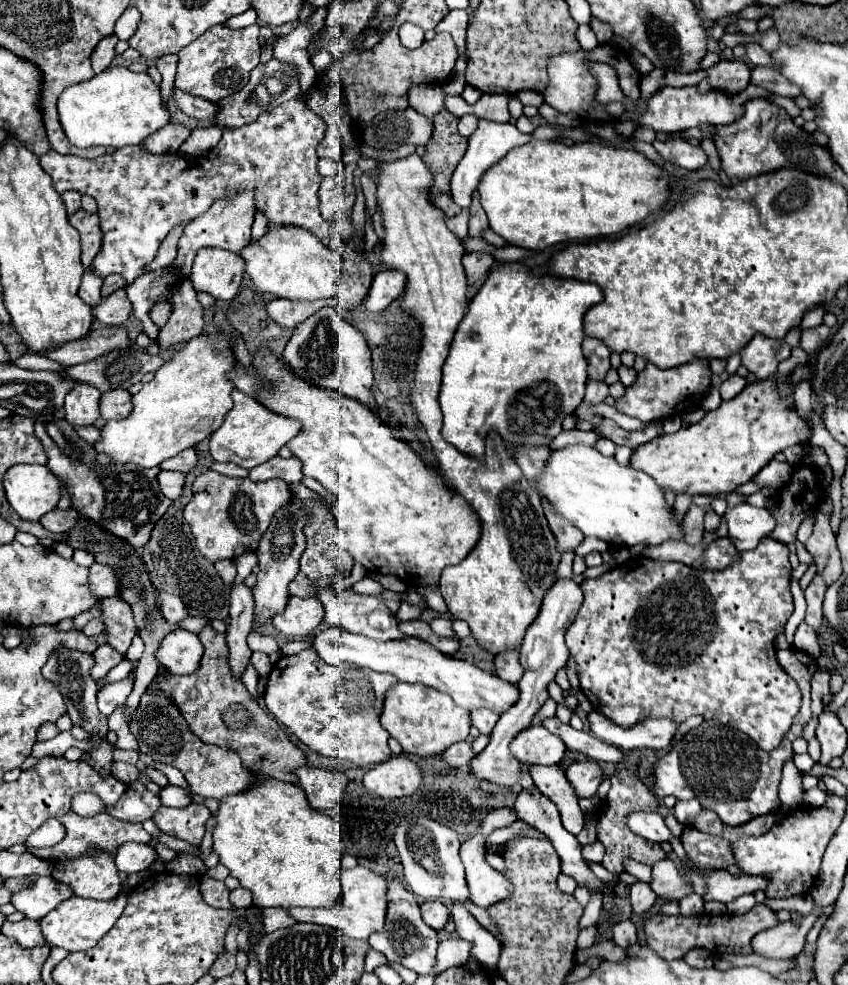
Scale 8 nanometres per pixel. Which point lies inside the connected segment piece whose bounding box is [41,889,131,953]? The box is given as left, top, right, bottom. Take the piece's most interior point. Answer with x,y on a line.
76,925

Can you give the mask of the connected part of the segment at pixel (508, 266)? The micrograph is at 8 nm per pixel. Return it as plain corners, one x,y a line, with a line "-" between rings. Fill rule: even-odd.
505,263
493,269
469,303
443,365
439,389
443,439
479,461
483,461
485,437
489,431
499,433
509,455
515,447
549,447
561,433
563,419
583,401
587,383
585,357
581,353
583,315
591,305
601,301
603,293
595,283
533,275
523,263

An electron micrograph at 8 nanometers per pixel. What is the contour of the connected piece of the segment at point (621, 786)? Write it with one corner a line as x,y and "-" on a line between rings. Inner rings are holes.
619,771
615,773
615,781
611,785
611,791
607,793
607,799
605,799
605,805
601,809
601,813
597,815
595,819
595,833
597,833
597,839
603,843
605,847
605,857
601,861
601,865
619,875
625,871
625,859
633,859
637,863
647,863
647,865
653,865
657,861
661,861
667,858
667,853
661,849
660,845
643,839
635,833
631,833
627,829
627,817
631,813
637,813
637,811
645,811
645,813
653,813
657,811
657,797
629,771
-
635,855
635,857
633,857

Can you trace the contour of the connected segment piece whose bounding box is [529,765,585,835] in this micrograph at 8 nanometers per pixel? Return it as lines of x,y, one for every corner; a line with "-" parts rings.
537,765
537,767
529,767
529,769
533,769
531,777
533,777
537,789
557,805
563,827
569,833
577,835
585,825
585,815
579,807
579,797
575,793
573,785
565,777
565,771
557,765
553,765
553,767

